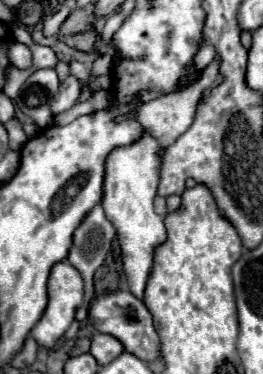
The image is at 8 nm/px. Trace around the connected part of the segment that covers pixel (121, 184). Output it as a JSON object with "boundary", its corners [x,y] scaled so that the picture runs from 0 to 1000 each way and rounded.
{"boundary":[[[540,348],[532,369],[487,390],[449,390],[403,417],[395,439],[395,497],[388,497],[388,556],[411,588],[433,599],[456,663],[471,733],[487,738],[494,781],[540,802],[563,733],[578,722],[578,679],[601,652],[631,642],[631,610],[616,578],[586,561],[586,529],[608,492],[608,385],[563,353]]]}

